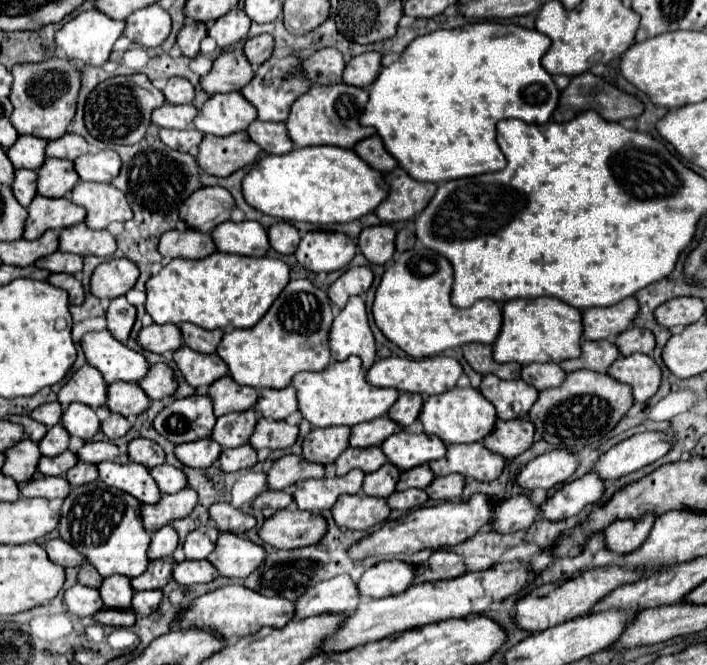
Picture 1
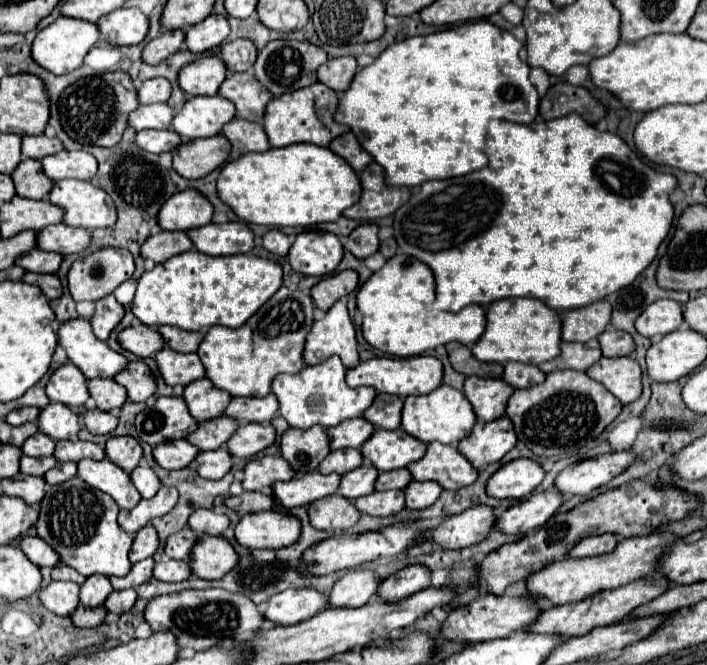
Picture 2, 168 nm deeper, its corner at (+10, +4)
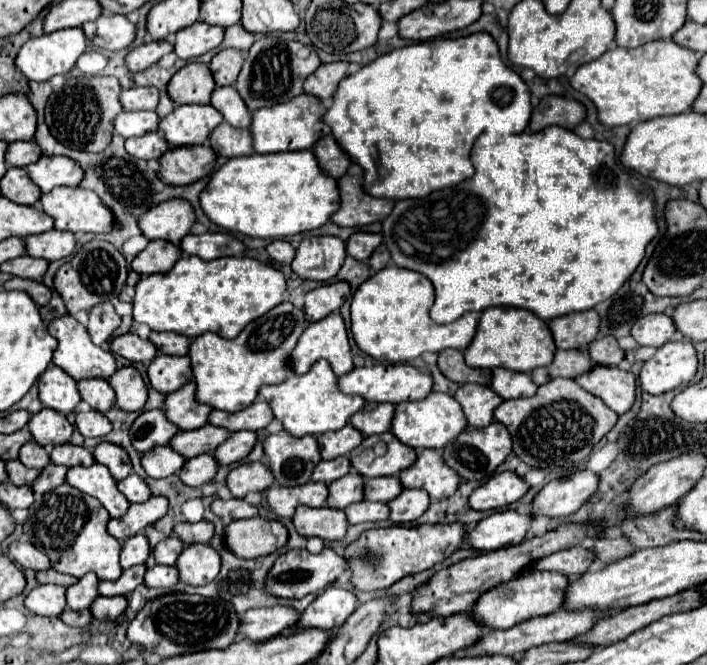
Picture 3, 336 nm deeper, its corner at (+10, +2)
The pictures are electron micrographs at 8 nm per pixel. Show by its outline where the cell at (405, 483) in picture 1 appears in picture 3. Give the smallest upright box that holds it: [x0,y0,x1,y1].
[364,476,402,502]

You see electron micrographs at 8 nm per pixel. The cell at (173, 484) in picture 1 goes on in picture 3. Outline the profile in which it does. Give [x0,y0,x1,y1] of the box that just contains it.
[116,474,152,504]

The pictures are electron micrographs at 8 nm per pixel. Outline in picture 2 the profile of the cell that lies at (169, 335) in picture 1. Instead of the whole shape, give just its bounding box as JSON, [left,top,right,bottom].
[118,324,164,358]

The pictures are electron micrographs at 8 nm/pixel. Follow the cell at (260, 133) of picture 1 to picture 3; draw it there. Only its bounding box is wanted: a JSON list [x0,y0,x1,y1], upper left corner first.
[210,122,254,158]

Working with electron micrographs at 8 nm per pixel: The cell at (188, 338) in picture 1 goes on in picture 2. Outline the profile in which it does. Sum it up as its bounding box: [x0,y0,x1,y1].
[158,326,204,352]

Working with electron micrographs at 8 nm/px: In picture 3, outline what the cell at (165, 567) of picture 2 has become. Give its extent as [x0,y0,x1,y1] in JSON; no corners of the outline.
[144,566,178,588]

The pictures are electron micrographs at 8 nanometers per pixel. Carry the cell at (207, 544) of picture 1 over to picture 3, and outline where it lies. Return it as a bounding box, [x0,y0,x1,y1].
[154,536,184,566]

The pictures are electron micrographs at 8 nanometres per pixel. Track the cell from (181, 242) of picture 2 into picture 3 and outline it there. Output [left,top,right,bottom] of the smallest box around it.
[130,240,182,276]

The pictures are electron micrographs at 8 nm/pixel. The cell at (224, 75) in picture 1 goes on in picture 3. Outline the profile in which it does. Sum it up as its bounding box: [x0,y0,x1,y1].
[166,62,214,106]

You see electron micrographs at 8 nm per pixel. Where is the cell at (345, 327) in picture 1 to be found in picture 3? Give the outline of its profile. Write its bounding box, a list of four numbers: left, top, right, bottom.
[290,312,354,376]

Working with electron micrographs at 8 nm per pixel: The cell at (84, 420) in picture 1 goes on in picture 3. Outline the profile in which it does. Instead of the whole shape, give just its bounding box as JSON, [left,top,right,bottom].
[28,408,74,448]

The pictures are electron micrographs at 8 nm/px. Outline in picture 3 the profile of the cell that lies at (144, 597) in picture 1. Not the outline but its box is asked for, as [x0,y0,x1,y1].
[90,596,126,620]

